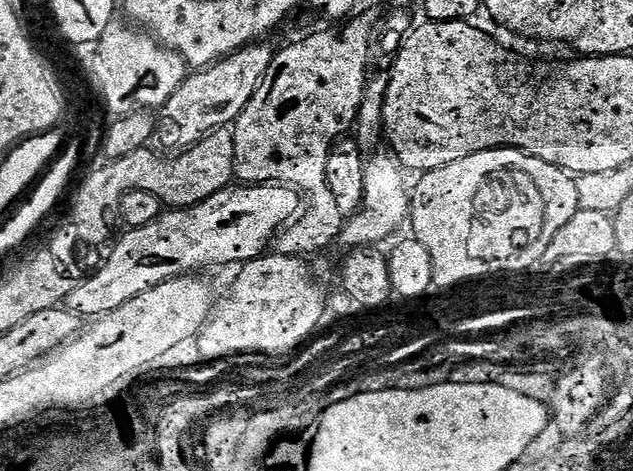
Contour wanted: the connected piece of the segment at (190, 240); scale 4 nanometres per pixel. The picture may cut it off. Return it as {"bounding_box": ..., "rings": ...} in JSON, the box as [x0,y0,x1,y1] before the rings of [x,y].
{"bounding_box":[71,181,301,317],"rings":[[[278,181],[233,183],[233,186],[231,187],[229,187],[229,185],[223,185],[217,192],[209,196],[209,198],[205,198],[205,200],[200,201],[195,205],[186,208],[174,208],[166,210],[165,212],[162,212],[161,215],[153,222],[139,228],[132,228],[131,230],[125,232],[127,234],[125,234],[124,237],[121,238],[117,243],[115,241],[112,244],[112,247],[114,247],[110,251],[106,261],[103,261],[100,264],[99,269],[101,270],[101,275],[99,275],[99,277],[95,277],[93,281],[89,281],[85,287],[80,288],[77,293],[75,293],[75,295],[72,295],[73,299],[71,299],[71,305],[73,305],[73,307],[77,307],[77,309],[83,309],[83,311],[87,312],[89,317],[98,317],[104,312],[111,312],[111,310],[115,310],[135,296],[141,296],[142,293],[146,292],[146,290],[154,287],[154,285],[158,285],[160,282],[172,280],[176,276],[187,275],[196,272],[197,270],[195,269],[213,267],[215,265],[223,265],[219,267],[229,267],[253,260],[264,252],[265,248],[263,248],[263,245],[265,241],[269,240],[276,229],[296,213],[299,207],[299,199],[301,199],[301,195],[298,190],[294,189],[292,186],[288,186]]]}

